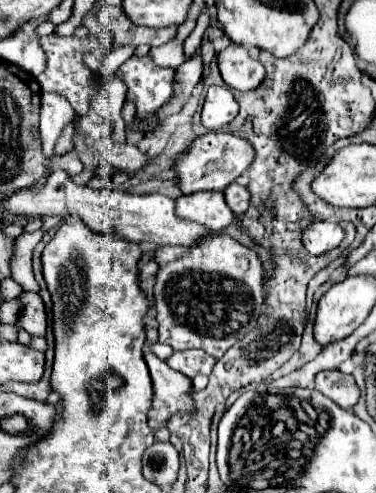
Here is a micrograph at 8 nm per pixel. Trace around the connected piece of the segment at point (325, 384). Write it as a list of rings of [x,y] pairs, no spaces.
[[[322,371],[316,375],[316,389],[338,403],[342,409],[352,409],[360,399],[360,389],[352,375],[342,371]]]

